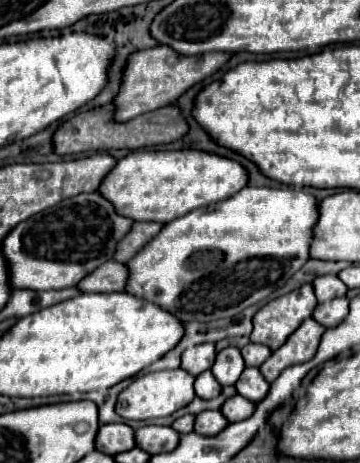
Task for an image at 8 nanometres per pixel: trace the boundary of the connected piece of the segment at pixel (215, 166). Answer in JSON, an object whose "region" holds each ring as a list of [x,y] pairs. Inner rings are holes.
{"region":[[[133,150],[125,158],[117,162],[117,166],[105,176],[105,180],[99,186],[99,192],[109,198],[115,204],[115,210],[123,216],[129,216],[133,220],[147,220],[147,222],[171,222],[195,208],[215,204],[221,200],[231,198],[235,192],[243,190],[249,182],[247,170],[231,158],[203,152],[203,150]]]}

